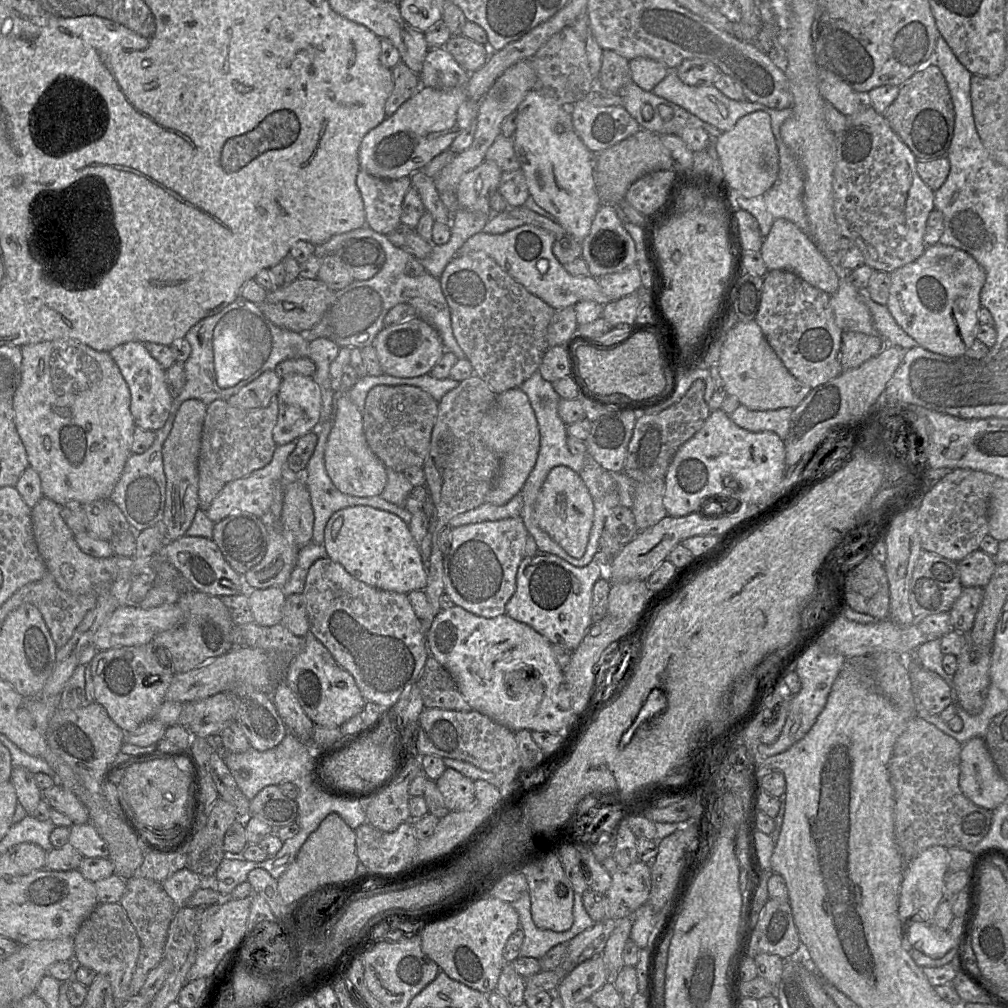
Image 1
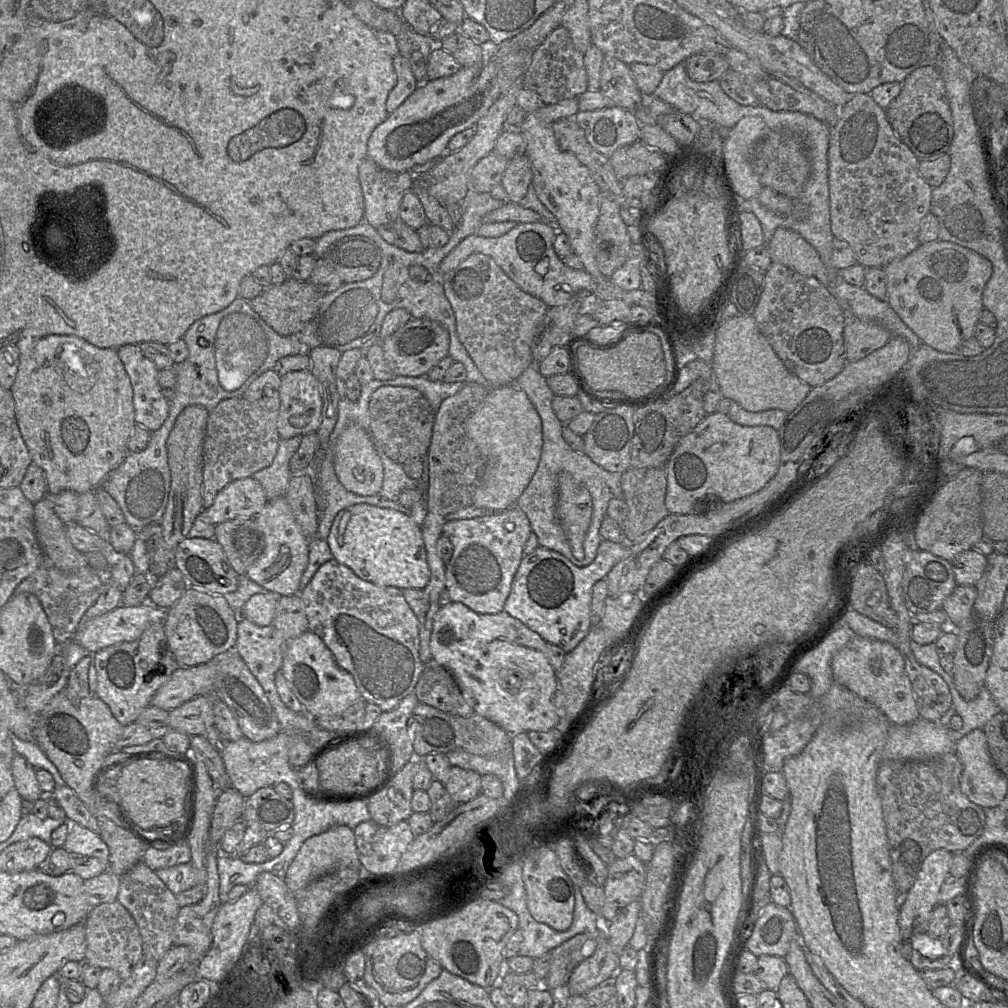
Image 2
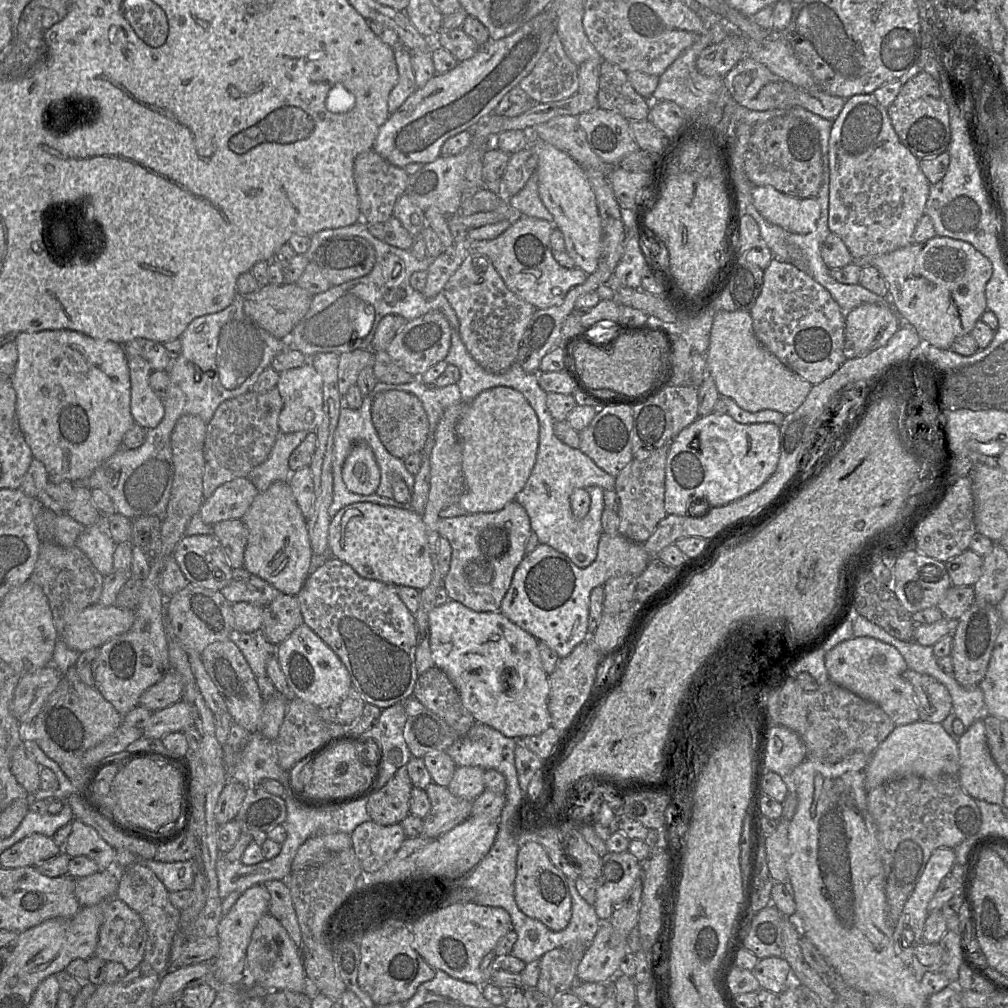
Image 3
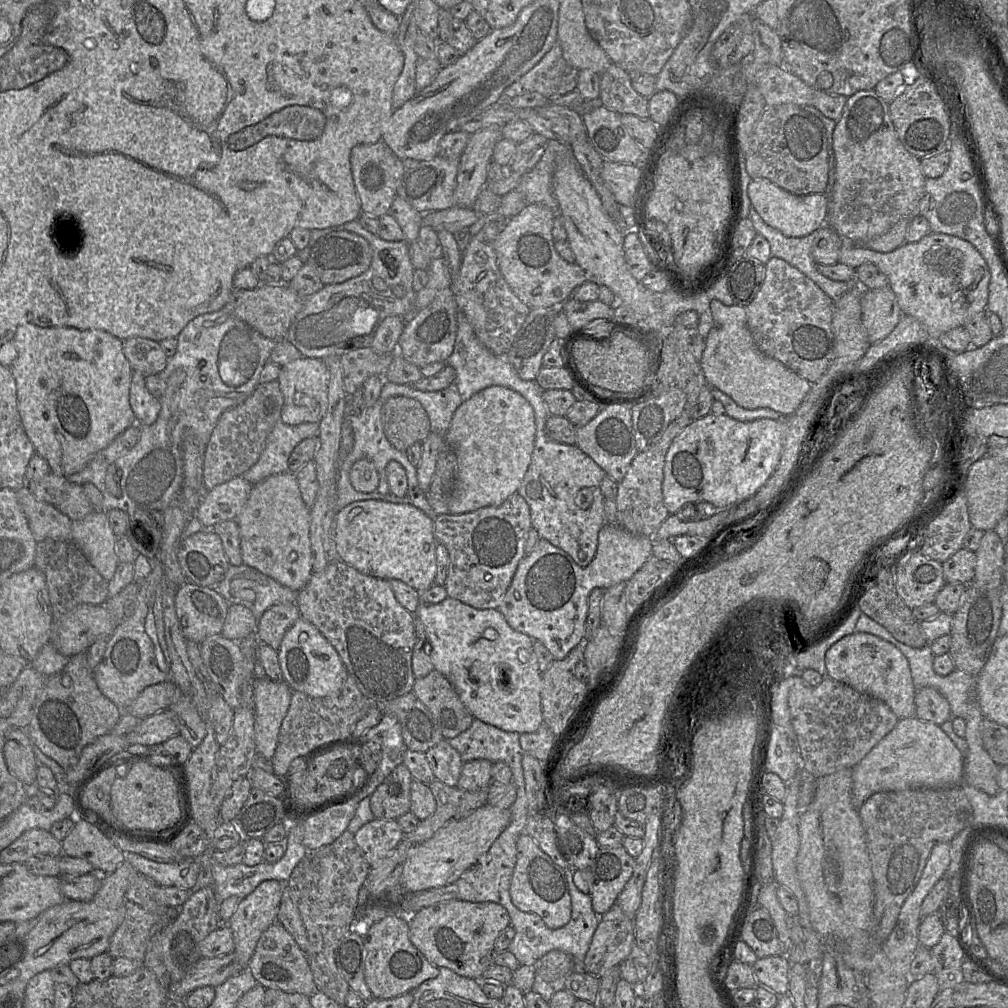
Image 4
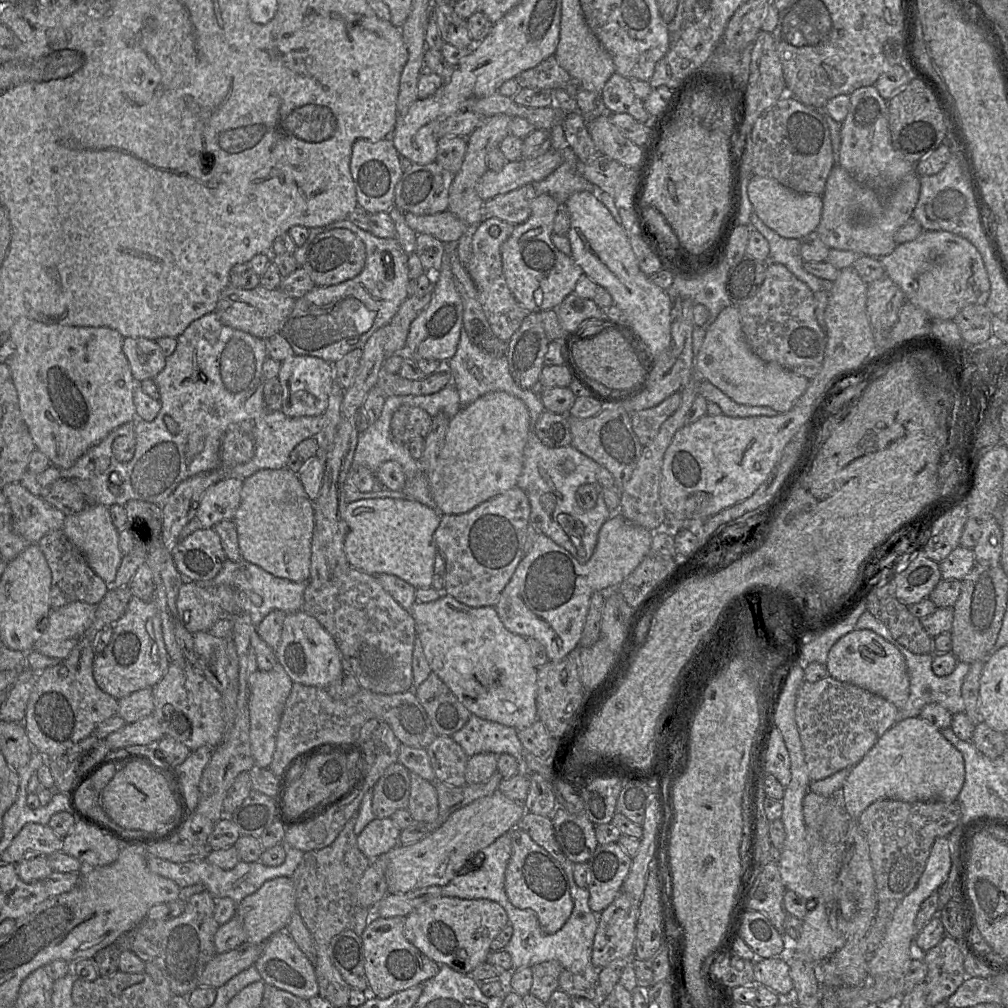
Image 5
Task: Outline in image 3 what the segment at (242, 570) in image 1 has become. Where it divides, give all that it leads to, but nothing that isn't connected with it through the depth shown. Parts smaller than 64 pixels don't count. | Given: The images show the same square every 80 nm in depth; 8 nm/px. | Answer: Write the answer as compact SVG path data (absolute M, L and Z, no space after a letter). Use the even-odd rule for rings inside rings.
M241 519L225 520L213 525L213 535L219 540L232 569L244 567L244 552L248 530Z

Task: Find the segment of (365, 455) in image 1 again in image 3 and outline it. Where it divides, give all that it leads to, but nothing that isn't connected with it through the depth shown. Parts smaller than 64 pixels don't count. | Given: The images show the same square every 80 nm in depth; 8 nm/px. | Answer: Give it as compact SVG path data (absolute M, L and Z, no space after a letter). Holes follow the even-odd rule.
M365 442L356 443L342 467L342 478L349 491L360 495L376 493L380 469L374 453Z

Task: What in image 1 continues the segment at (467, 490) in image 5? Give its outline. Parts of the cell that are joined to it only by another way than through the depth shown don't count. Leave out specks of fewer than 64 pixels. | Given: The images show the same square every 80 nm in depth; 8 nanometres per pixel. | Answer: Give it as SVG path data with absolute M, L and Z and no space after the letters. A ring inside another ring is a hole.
M519 387L497 394L480 422L479 434L481 440L497 455L500 462L499 476L486 495L485 503L505 505L522 490L535 466L540 448L538 422L527 394Z

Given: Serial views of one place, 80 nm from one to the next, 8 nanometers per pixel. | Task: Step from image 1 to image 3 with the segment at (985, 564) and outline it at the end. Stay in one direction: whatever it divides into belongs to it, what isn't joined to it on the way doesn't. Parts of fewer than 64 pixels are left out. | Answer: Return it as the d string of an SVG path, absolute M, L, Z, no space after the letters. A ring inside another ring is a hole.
M970 549L950 559L945 564L954 586L973 587L983 571L983 557Z

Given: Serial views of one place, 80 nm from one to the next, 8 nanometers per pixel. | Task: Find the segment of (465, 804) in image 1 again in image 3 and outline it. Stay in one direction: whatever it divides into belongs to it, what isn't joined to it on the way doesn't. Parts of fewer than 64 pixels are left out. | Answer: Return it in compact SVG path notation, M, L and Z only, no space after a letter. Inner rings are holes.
M457 766L447 788L454 796L473 801L486 789L484 772L481 767Z

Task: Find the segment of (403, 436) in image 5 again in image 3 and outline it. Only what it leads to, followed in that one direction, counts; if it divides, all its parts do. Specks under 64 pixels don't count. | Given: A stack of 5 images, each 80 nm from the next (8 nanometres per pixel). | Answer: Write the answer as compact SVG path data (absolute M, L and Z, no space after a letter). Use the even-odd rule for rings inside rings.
M387 390L379 393L372 404L373 425L387 451L404 460L410 454L422 452L429 432L429 420L419 398L400 390Z

